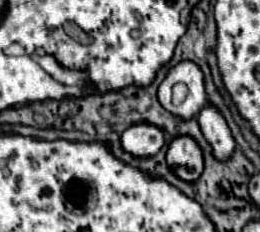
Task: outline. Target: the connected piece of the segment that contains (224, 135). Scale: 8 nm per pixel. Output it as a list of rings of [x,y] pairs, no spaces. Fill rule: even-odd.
[[[205,106],[201,110],[201,114],[197,116],[197,122],[201,126],[201,132],[205,136],[205,140],[211,144],[213,148],[213,156],[219,162],[227,162],[231,160],[233,152],[235,152],[235,140],[231,136],[231,130],[227,126],[227,122],[223,120],[223,116],[217,112],[217,108],[213,106]]]

